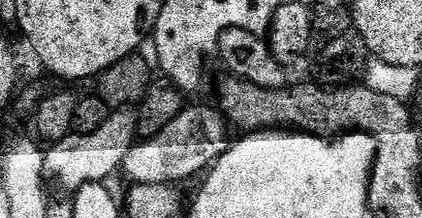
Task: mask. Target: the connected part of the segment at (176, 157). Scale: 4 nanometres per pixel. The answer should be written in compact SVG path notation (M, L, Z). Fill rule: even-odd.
M198 104L195 108L183 107L182 112L160 134L150 140L135 143L122 160L121 175L130 179L131 185L164 184L178 186L181 180L190 180L193 176L201 177L218 160L228 147L226 140L227 121L221 111L215 107L204 108Z

